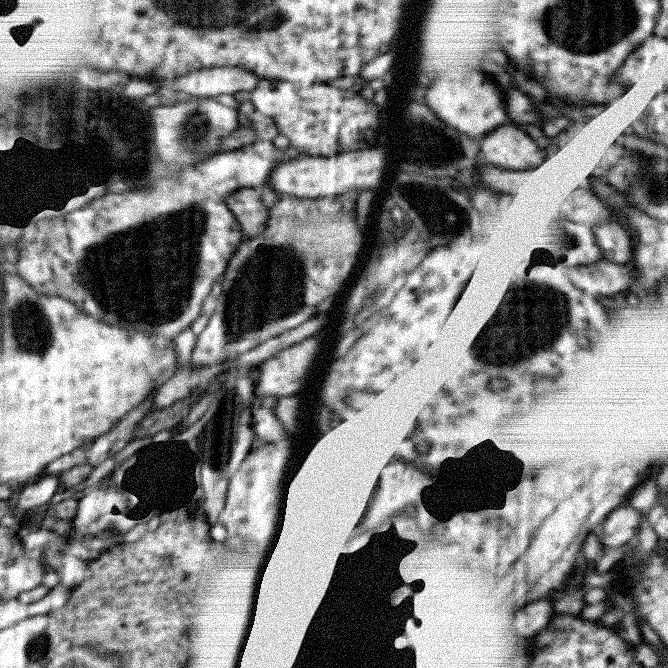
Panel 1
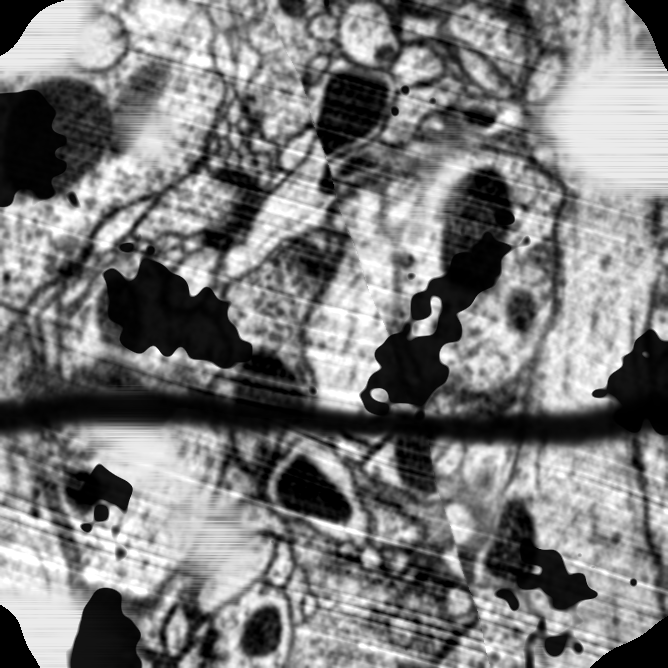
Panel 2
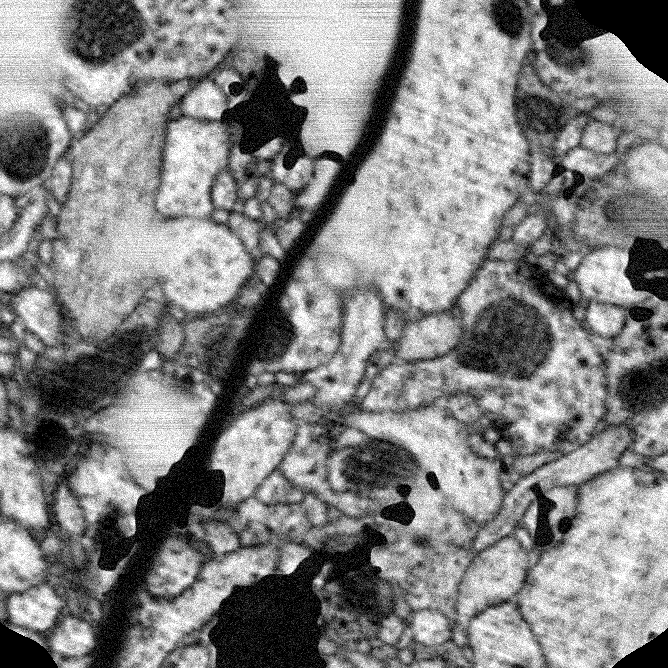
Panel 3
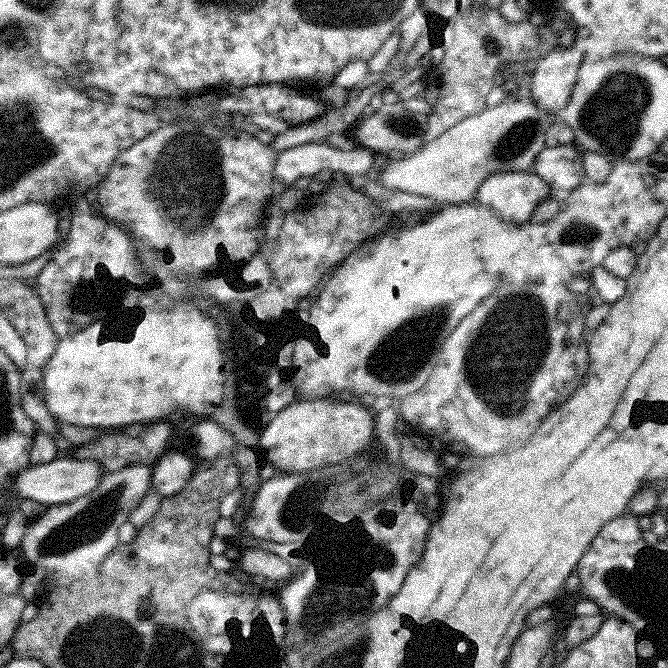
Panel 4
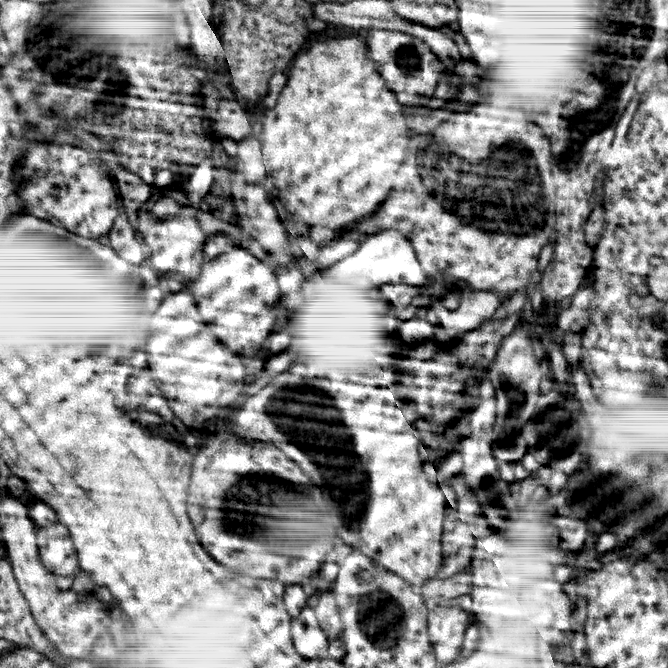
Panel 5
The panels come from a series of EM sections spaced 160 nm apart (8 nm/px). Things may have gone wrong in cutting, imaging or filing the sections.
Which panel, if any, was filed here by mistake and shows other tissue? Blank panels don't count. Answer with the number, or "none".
3

